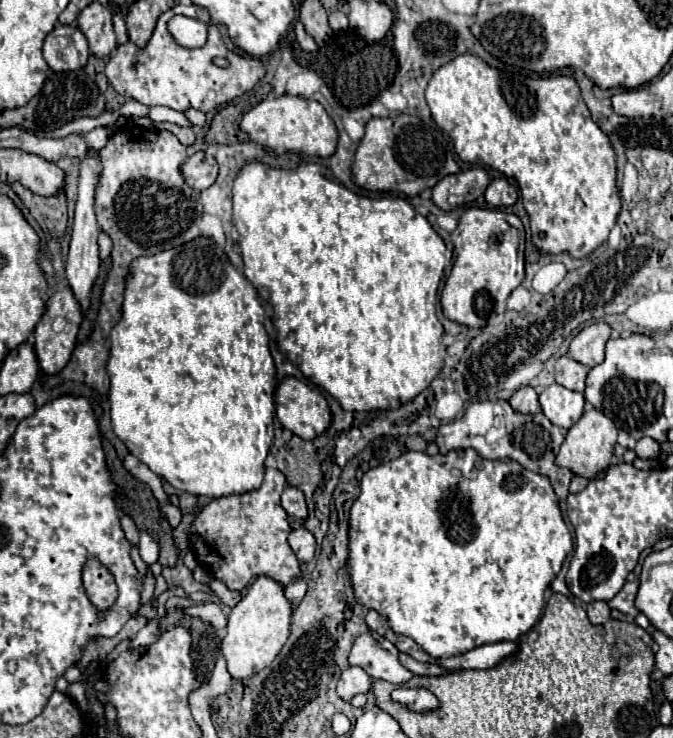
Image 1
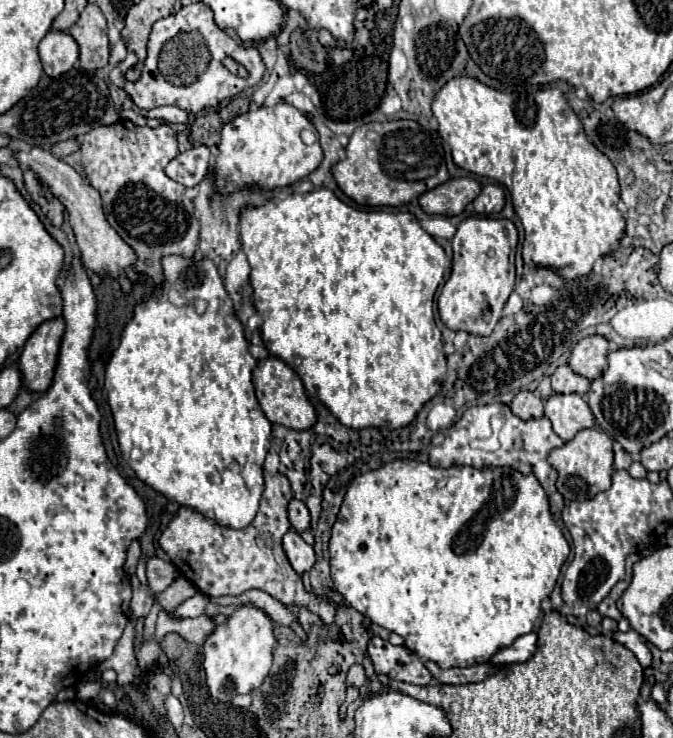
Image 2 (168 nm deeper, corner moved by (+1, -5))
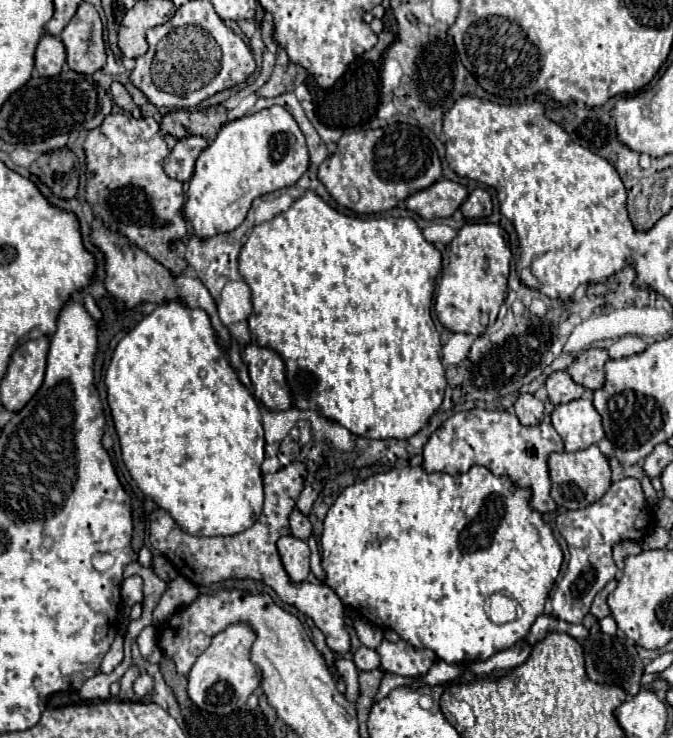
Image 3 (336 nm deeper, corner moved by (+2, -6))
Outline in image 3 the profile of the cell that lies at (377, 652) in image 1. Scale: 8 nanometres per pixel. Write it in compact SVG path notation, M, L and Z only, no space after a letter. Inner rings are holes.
M383 640L377 652L381 656L381 668L401 676L427 674L427 670L437 658L433 650L417 650L409 646L405 640L399 640L399 642Z

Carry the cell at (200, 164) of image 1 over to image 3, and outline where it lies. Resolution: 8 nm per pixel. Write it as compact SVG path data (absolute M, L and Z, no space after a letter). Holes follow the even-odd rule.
M187 136L177 140L175 148L169 152L169 156L165 158L165 172L167 176L187 182L189 176L193 174L193 164L197 160L197 156L207 148L209 140L203 136Z

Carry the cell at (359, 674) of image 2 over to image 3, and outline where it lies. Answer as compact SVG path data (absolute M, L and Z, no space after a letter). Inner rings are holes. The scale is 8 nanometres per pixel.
M361 646L361 648L353 654L353 662L355 662L357 670L375 670L375 668L381 666L381 660L379 660L377 650L367 648L367 646Z

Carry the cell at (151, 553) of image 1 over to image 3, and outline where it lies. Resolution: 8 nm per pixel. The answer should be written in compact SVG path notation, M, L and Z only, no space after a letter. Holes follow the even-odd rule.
M131 576L123 582L121 586L121 594L123 594L123 602L127 606L133 606L137 602L143 602L143 580L139 576Z

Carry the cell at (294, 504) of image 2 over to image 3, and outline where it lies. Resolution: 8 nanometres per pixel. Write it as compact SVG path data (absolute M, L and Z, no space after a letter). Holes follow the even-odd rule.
M293 510L293 512L291 512L289 522L291 522L291 534L293 534L295 538L307 540L307 538L311 536L311 522L309 522L307 516L301 514L299 510Z

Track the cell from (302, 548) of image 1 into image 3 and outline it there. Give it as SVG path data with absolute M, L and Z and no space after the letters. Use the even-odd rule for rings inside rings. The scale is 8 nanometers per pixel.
M281 536L277 540L277 550L283 562L283 568L291 582L299 584L309 574L309 546L305 540L297 540L295 536Z

